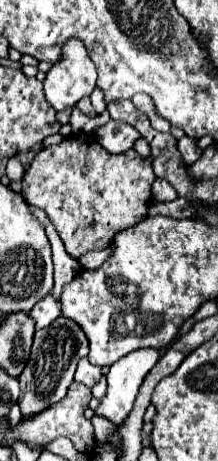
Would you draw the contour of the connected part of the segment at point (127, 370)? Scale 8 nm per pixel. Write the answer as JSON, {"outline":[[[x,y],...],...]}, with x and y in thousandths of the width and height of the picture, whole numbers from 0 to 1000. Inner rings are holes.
{"outline":[[[638,755],[537,781],[491,807],[491,859],[436,894],[518,911],[546,928],[555,911],[592,898],[592,885],[610,885],[656,820],[720,790],[739,764],[739,755]]]}

